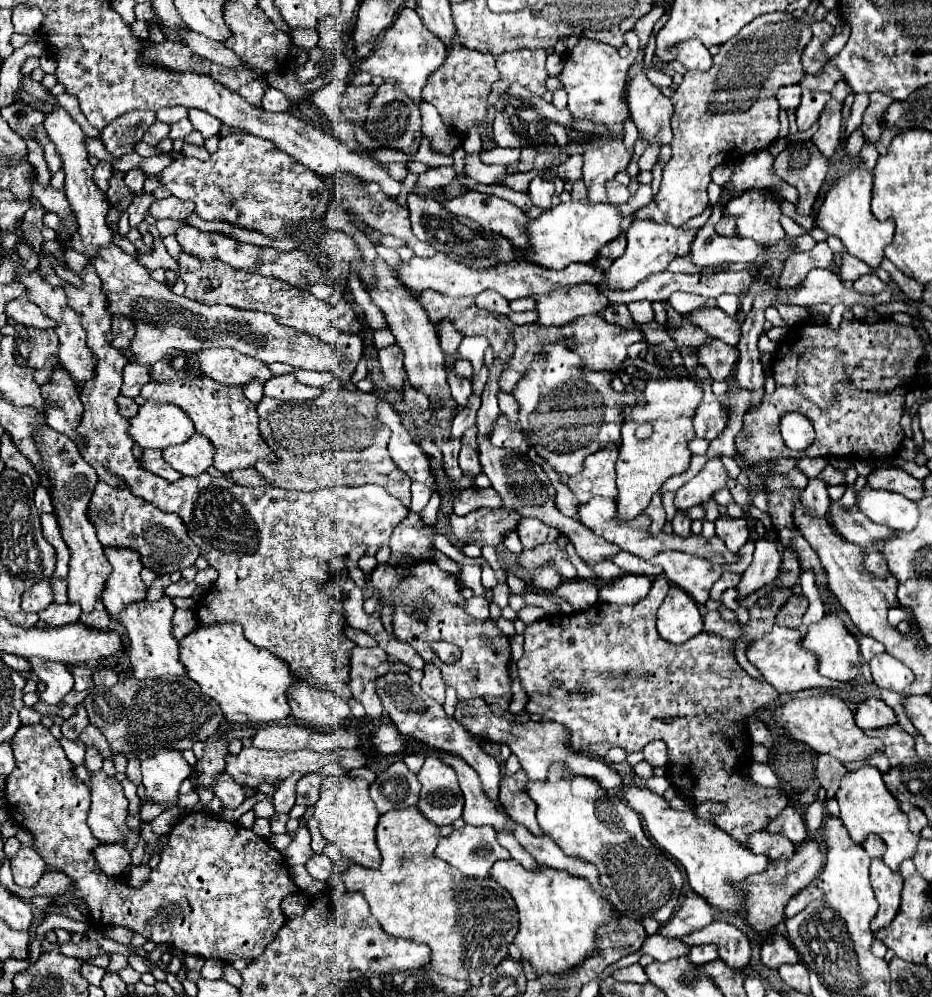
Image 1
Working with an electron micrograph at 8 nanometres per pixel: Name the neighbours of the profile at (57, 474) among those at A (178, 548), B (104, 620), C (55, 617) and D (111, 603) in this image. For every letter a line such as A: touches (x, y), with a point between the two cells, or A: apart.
A: touches (90, 520)
B: touches (92, 608)
C: touches (76, 603)
D: touches (110, 571)

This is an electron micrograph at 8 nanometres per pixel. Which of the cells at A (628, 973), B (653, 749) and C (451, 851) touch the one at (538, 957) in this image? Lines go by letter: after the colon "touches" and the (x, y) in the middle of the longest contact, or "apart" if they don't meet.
A: apart
B: apart
C: touches (494, 863)

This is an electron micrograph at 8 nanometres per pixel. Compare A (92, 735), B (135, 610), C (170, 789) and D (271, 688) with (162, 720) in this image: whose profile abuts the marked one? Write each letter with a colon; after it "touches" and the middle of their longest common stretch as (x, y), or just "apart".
A: touches (104, 736)
B: touches (156, 677)
C: touches (161, 749)
D: touches (206, 694)

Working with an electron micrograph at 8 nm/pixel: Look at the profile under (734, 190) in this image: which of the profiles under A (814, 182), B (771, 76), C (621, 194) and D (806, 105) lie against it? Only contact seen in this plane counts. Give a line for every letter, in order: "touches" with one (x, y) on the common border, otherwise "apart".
A: touches (785, 181)
B: touches (749, 153)
C: apart
D: apart

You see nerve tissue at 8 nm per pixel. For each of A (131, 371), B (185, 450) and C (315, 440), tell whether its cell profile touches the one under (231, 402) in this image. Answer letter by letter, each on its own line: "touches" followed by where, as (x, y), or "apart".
A: touches (144, 385)
B: touches (210, 443)
C: touches (265, 442)

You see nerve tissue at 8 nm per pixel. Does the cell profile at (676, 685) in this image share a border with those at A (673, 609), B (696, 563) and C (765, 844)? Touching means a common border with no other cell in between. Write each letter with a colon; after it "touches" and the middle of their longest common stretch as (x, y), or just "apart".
A: touches (675, 643)
B: touches (666, 578)
C: touches (751, 833)

